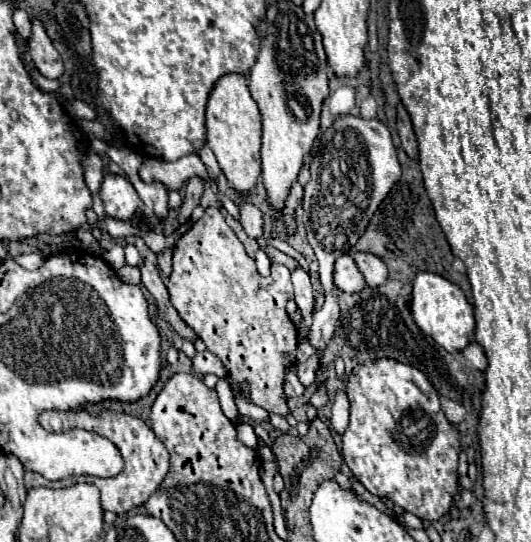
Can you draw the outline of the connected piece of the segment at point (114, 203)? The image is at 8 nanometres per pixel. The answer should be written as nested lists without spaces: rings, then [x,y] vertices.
[[[113,173],[105,175],[99,195],[105,205],[105,213],[109,217],[123,219],[123,221],[131,219],[141,203],[137,197],[137,191],[129,183],[129,179],[125,179],[121,175],[113,175]]]

